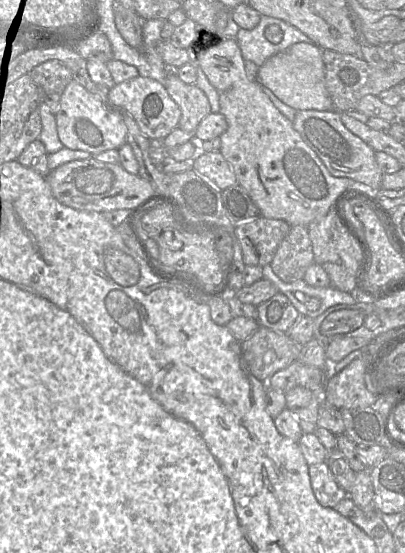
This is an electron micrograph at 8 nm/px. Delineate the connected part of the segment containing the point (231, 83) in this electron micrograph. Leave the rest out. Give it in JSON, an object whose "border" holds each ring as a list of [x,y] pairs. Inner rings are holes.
{"border":[[[221,39],[218,45],[200,52],[193,60],[217,90],[220,113],[227,120],[228,127],[219,137],[219,152],[234,171],[238,184],[245,189],[259,208],[262,217],[284,220],[290,226],[308,226],[313,220],[325,216],[330,209],[334,212],[339,202],[349,195],[376,196],[373,191],[366,189],[366,186],[360,182],[331,175],[315,152],[293,128],[292,122],[272,104],[261,89],[259,82],[250,80],[246,76],[245,59],[235,39]]]}

